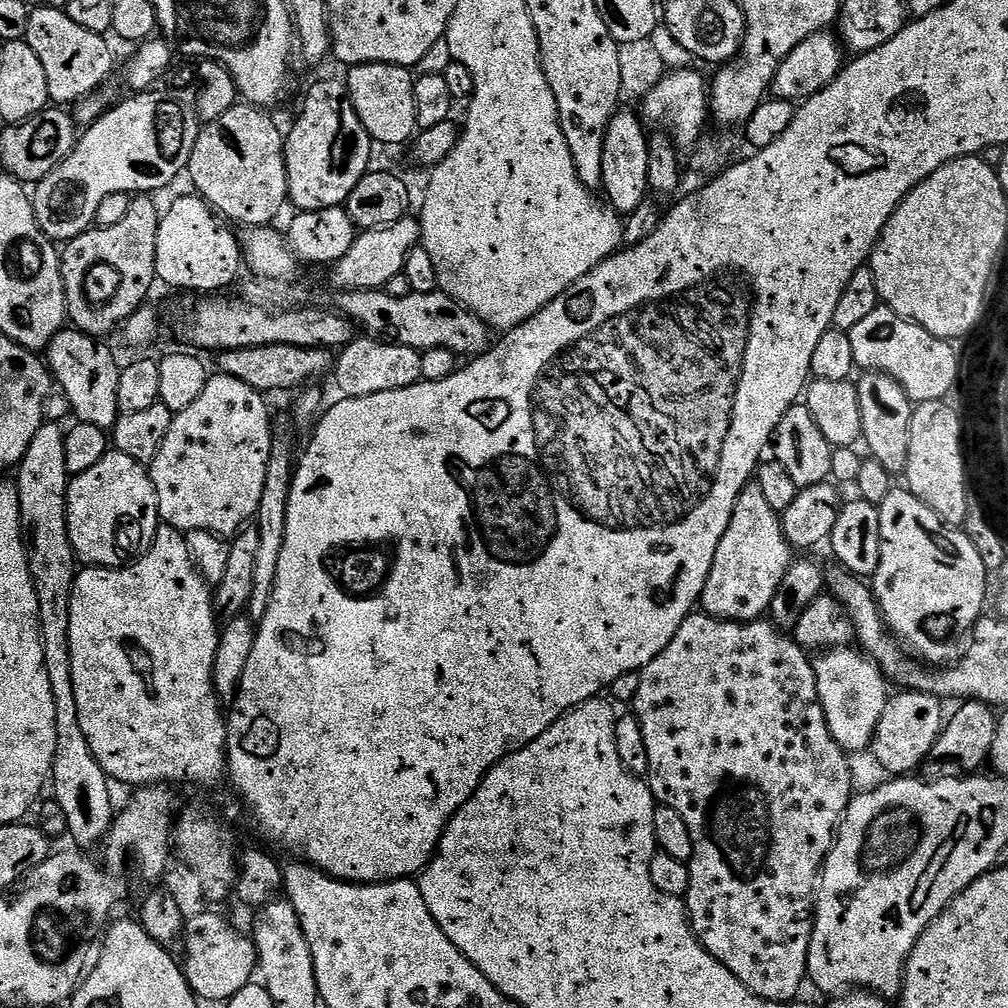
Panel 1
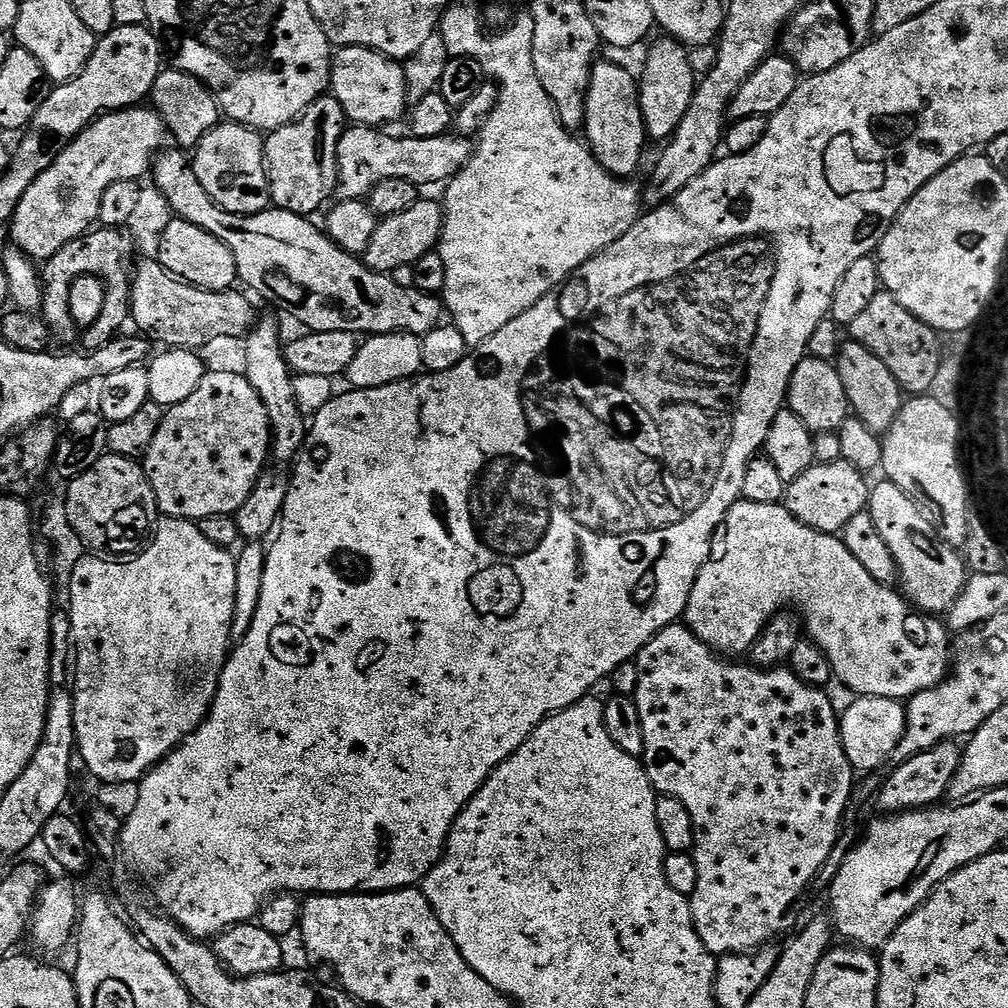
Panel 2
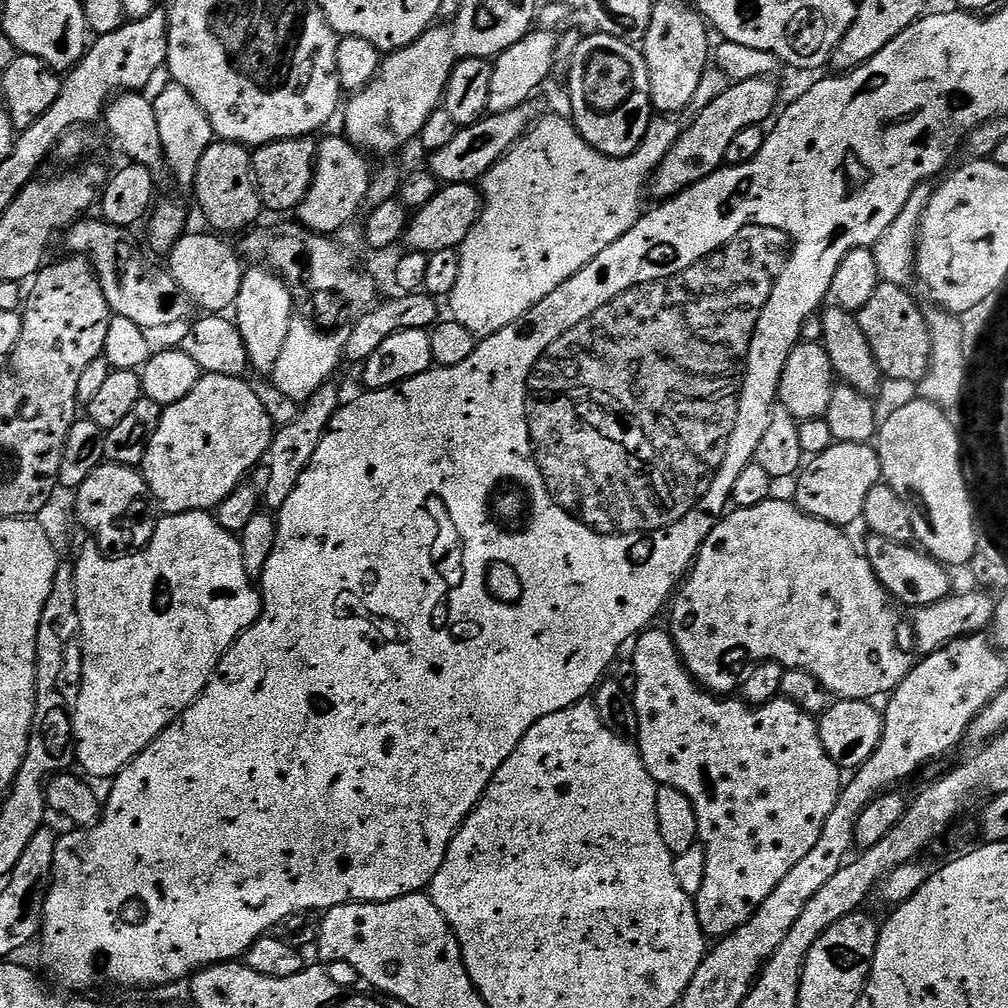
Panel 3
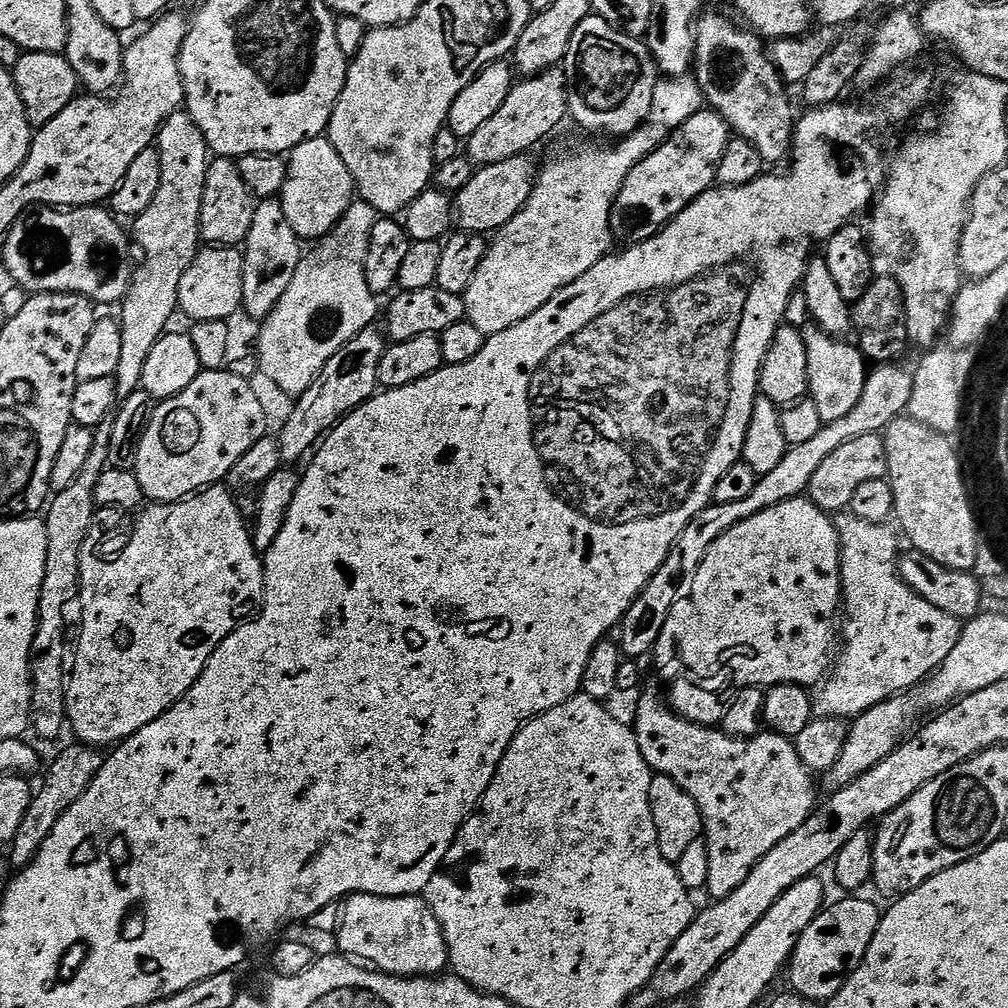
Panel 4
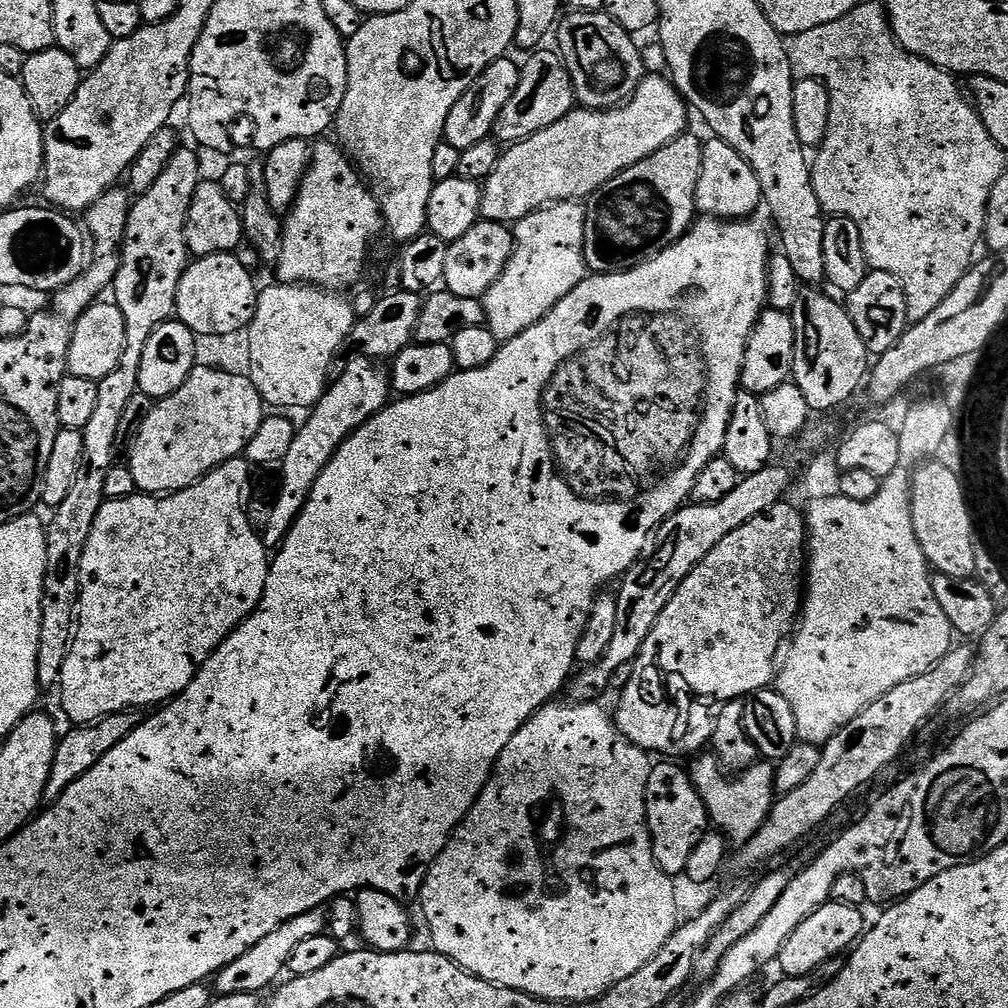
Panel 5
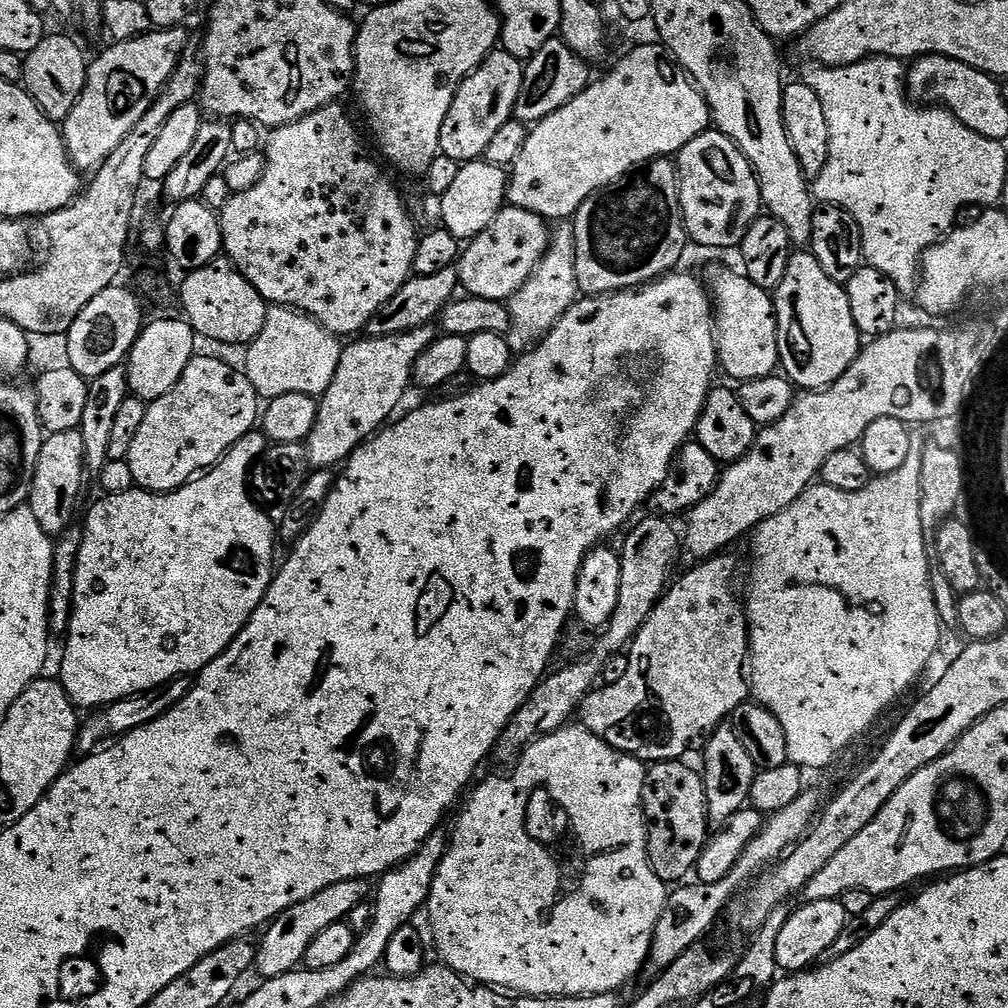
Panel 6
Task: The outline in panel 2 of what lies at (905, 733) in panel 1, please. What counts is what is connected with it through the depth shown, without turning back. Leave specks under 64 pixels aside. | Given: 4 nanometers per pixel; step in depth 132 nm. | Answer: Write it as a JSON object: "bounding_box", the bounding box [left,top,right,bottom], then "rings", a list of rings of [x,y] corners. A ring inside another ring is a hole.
{"bounding_box":[839,696,908,773],"rings":[[[856,696],[848,709],[839,713],[842,750],[857,773],[872,772],[880,768],[892,755],[900,752],[900,743],[908,728],[905,705],[894,698]]]}

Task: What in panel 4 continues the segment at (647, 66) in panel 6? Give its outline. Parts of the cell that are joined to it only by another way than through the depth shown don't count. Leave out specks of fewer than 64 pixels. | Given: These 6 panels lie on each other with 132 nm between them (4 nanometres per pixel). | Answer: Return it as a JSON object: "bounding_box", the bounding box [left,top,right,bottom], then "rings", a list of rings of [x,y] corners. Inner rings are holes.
{"bounding_box":[454,155,534,234],"rings":[[[527,155],[515,156],[514,158],[506,158],[506,162],[494,162],[477,167],[473,171],[470,182],[466,182],[466,186],[462,186],[460,192],[454,196],[454,220],[461,232],[475,232],[477,234],[495,234],[504,227],[504,224],[510,220],[522,208],[522,206],[530,198],[532,193],[532,185],[534,183],[534,168],[532,172],[532,164],[528,161]]]}

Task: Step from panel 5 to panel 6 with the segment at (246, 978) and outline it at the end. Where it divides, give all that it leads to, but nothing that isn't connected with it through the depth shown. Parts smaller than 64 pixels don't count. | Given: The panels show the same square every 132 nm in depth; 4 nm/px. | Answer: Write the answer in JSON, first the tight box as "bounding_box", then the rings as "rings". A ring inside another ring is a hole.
{"bounding_box":[255,880,369,980],"rings":[[[347,880],[334,882],[334,886],[326,886],[326,890],[314,894],[314,898],[306,898],[306,902],[298,902],[290,906],[290,910],[276,917],[263,929],[264,937],[258,940],[256,950],[255,971],[257,973],[260,971],[261,977],[269,980],[299,969],[306,954],[306,946],[310,946],[310,942],[314,942],[314,938],[318,938],[318,934],[322,934],[326,926],[341,923],[354,910],[354,906],[365,903],[369,896],[368,880]]]}

